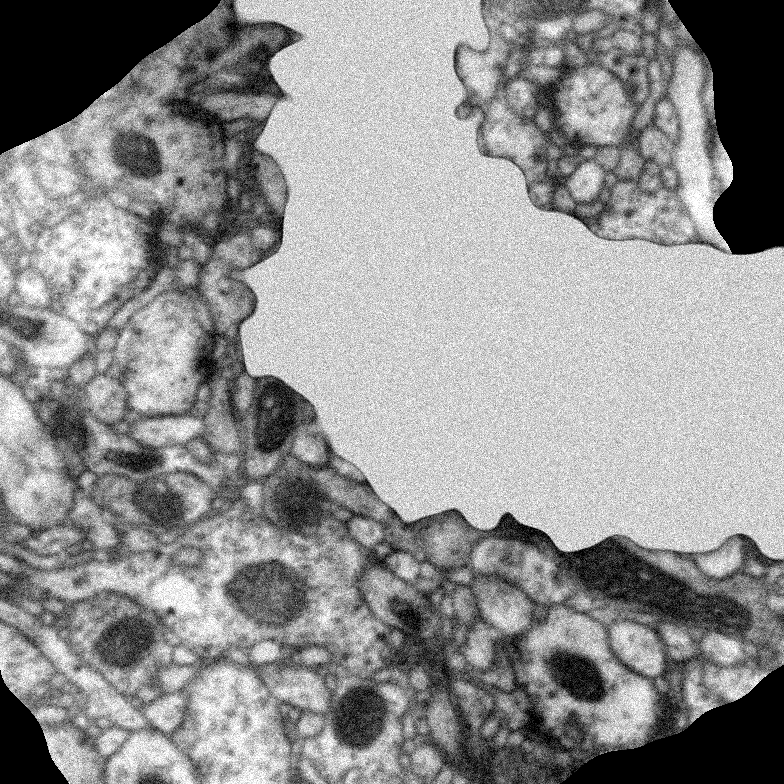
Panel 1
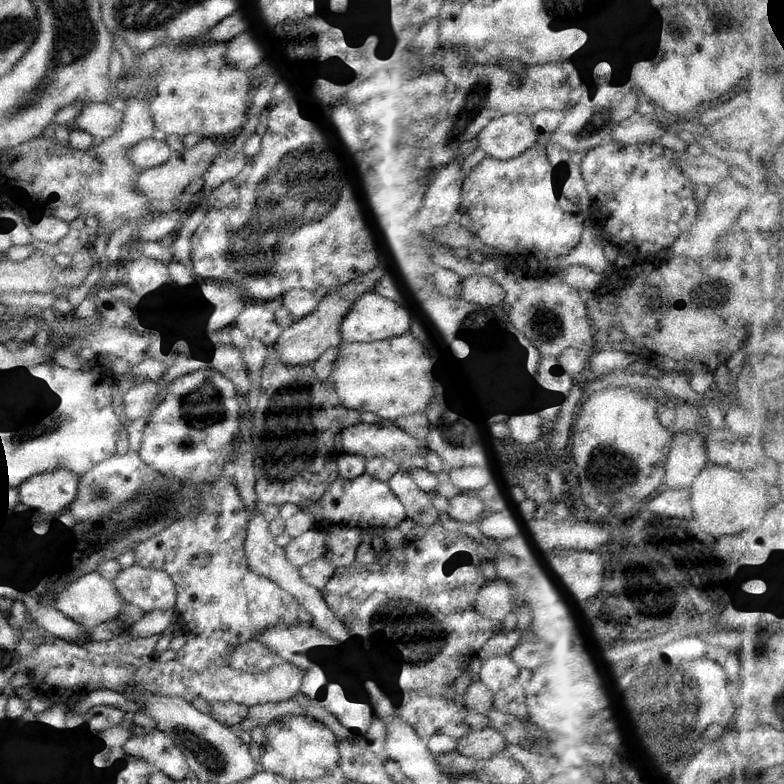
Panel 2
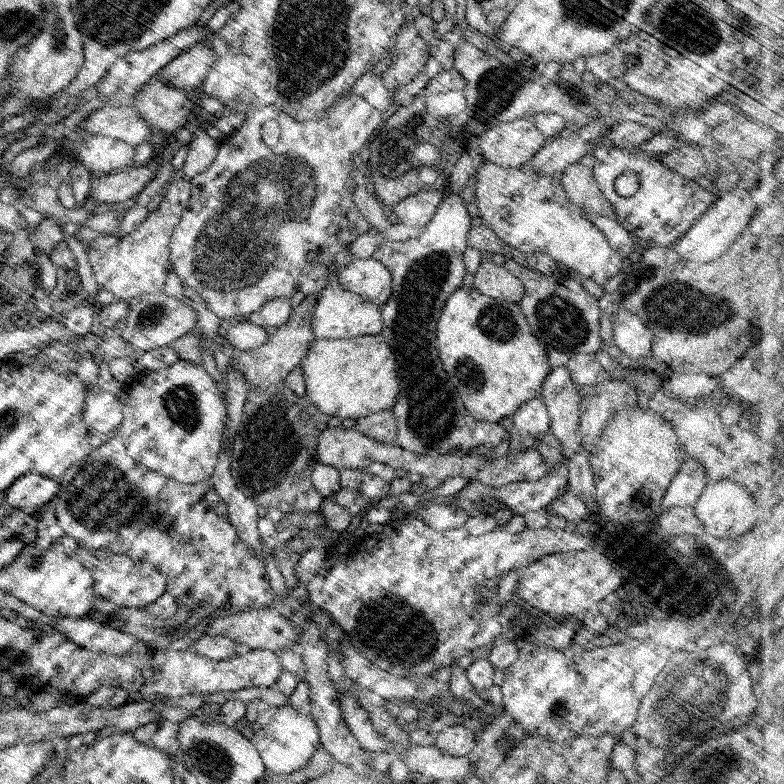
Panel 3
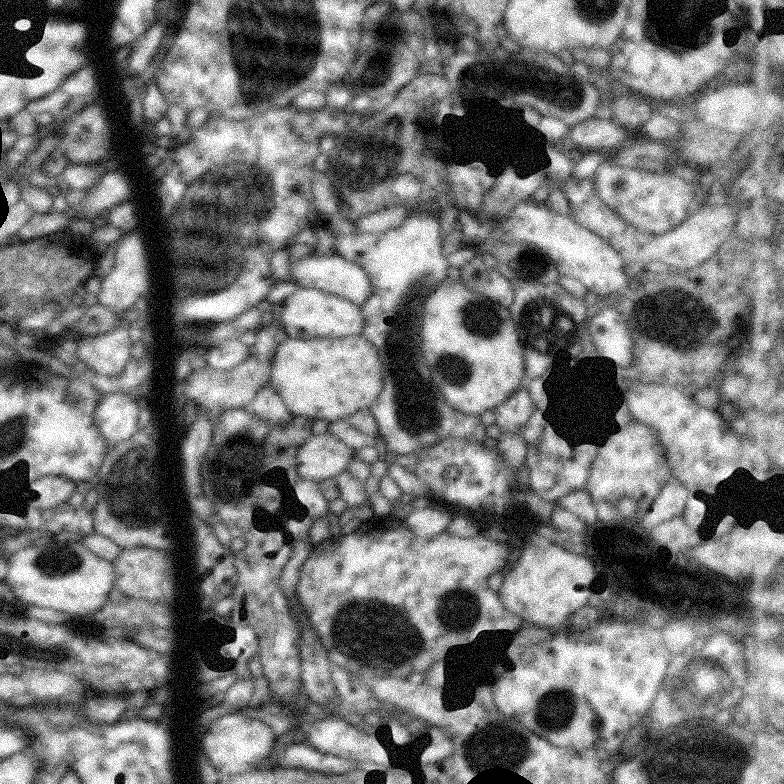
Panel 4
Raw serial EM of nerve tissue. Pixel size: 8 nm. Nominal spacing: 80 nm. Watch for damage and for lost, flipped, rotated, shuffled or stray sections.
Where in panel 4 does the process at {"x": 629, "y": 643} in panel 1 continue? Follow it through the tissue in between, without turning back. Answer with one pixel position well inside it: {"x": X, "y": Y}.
{"x": 49, "y": 492}

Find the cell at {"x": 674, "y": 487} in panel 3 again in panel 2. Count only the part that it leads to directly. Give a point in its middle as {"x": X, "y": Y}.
{"x": 686, "y": 459}

